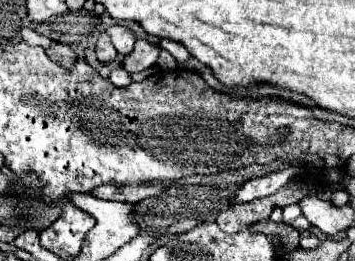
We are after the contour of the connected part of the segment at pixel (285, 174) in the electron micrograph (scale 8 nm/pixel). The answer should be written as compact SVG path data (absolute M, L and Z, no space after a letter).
M293 167L289 169L283 169L283 171L277 171L277 173L269 173L265 177L257 177L257 179L251 179L247 181L245 185L241 185L231 201L231 205L237 205L237 203L247 203L247 201L253 201L253 199L261 199L261 197L267 197L267 195L273 195L275 191L279 191L283 185L287 185L293 175L297 175L297 171L293 171Z

